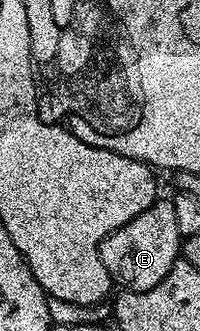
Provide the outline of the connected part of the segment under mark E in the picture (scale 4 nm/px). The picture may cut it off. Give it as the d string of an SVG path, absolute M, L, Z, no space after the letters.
M168 198L157 199L155 204L142 210L138 218L126 222L126 226L114 230L100 243L102 266L106 266L113 281L121 289L129 292L145 292L158 286L158 282L162 282L162 278L170 274L181 252L182 237L172 200Z

